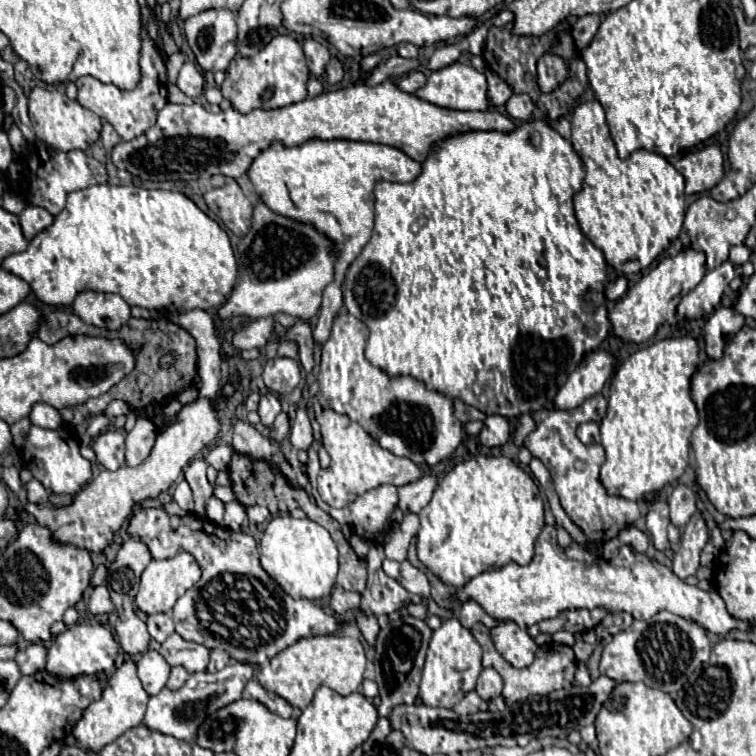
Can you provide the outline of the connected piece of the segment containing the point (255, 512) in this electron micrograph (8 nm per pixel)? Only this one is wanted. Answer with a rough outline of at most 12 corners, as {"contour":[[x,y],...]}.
{"contour":[[257,504],[246,507],[249,520],[256,524],[271,518],[269,510]]}

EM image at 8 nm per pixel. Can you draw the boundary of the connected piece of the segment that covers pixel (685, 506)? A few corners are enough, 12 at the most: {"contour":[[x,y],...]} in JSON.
{"contour":[[678,484],[668,498],[670,520],[682,528],[696,512],[694,492]]}

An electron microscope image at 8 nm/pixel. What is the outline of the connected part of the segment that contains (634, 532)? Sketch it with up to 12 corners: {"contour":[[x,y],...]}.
{"contour":[[634,526],[618,534],[622,544],[646,552],[648,538]]}

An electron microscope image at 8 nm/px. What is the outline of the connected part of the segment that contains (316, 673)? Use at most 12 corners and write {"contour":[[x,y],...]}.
{"contour":[[324,634],[278,652],[256,678],[304,710],[322,684],[364,680],[358,638]]}

